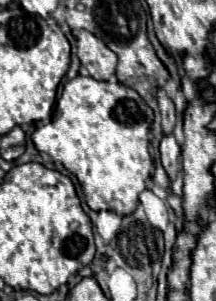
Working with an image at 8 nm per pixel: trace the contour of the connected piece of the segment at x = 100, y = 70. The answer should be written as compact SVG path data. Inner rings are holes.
M80 30L78 34L78 58L94 80L108 80L116 70L116 54L94 34Z

